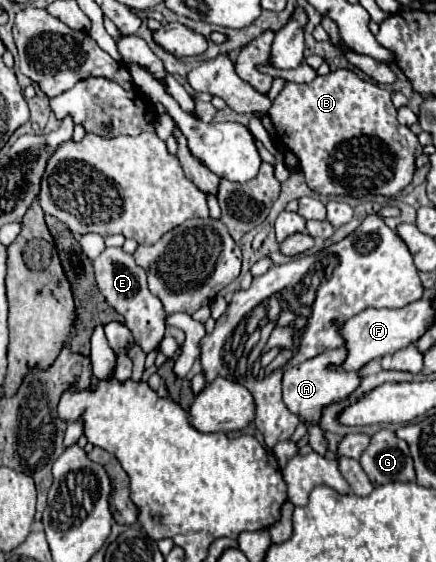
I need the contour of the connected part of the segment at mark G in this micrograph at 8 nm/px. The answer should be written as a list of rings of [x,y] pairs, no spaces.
[[[388,429],[372,435],[370,445],[360,457],[360,465],[374,485],[416,481],[408,443]]]

